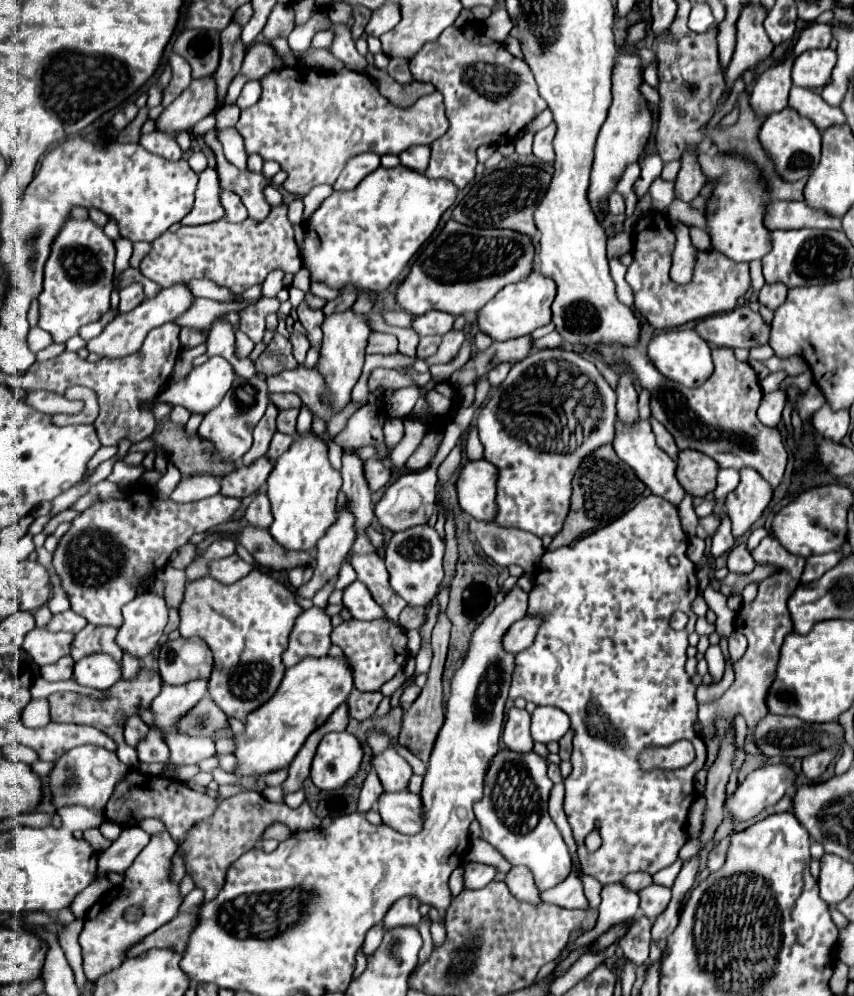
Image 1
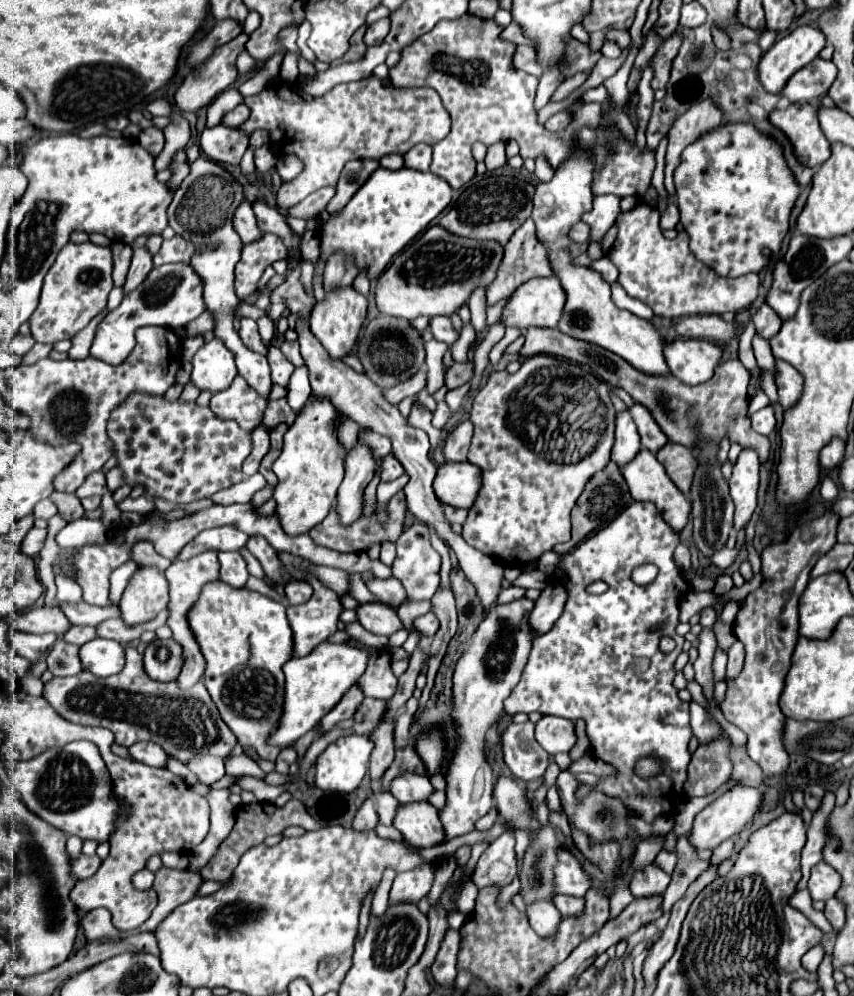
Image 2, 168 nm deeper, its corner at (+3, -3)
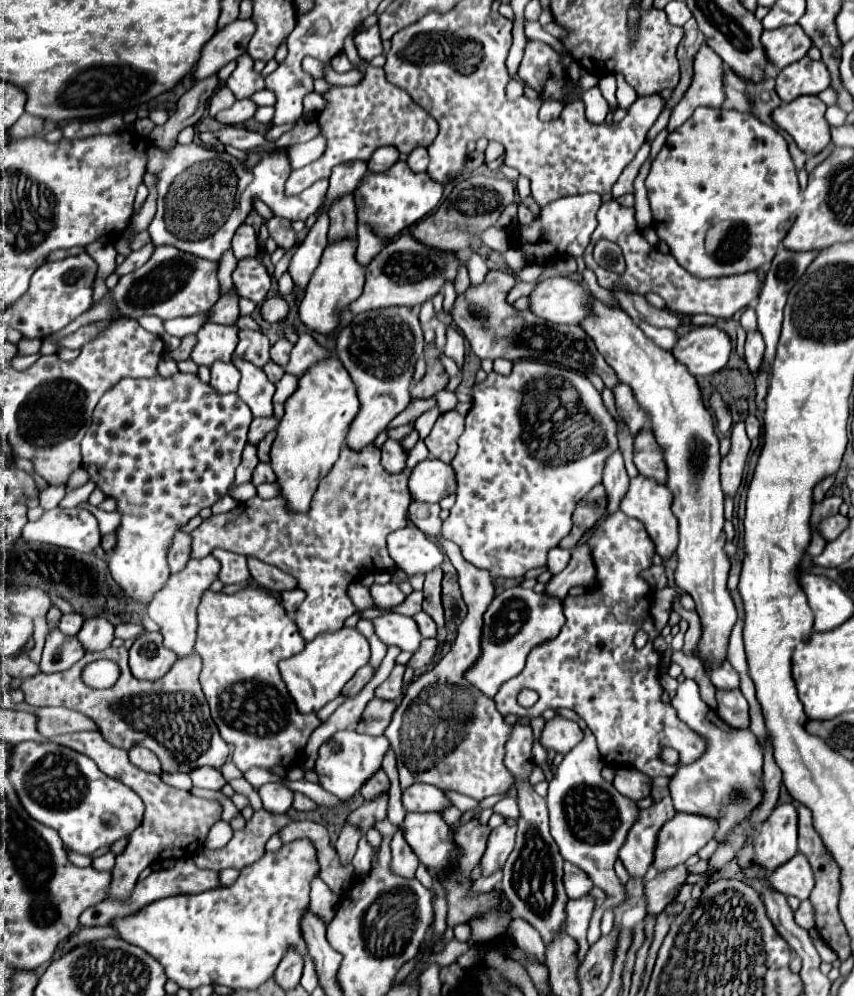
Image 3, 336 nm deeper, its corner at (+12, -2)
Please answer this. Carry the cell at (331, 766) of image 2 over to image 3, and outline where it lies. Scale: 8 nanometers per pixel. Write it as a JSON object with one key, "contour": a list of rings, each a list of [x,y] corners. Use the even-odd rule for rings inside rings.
{"contour":[[[344,730],[340,734],[334,734],[328,742],[324,742],[320,746],[318,758],[316,758],[316,774],[320,780],[320,786],[334,794],[340,800],[348,800],[356,790],[360,790],[360,786],[380,768],[382,758],[388,750],[390,742],[386,736],[366,736],[366,734],[358,734],[356,730]]]}

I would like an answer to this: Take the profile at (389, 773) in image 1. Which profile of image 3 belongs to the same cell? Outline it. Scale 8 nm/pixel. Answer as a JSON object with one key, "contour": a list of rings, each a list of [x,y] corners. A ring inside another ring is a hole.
{"contour":[[[412,784],[402,790],[402,804],[408,812],[440,812],[450,802],[444,792],[430,784]]]}

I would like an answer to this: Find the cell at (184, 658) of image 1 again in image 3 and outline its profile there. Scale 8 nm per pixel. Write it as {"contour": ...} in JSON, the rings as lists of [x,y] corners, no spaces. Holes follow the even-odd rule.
{"contour":[[[160,632],[140,634],[130,648],[130,670],[138,680],[160,680],[174,662],[176,654],[164,648]]]}

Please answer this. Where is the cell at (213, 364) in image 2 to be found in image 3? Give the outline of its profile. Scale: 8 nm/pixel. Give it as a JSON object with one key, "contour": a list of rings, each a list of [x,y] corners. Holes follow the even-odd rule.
{"contour":[[[204,324],[196,334],[196,346],[190,354],[196,366],[210,368],[214,362],[230,362],[238,342],[238,328]]]}

